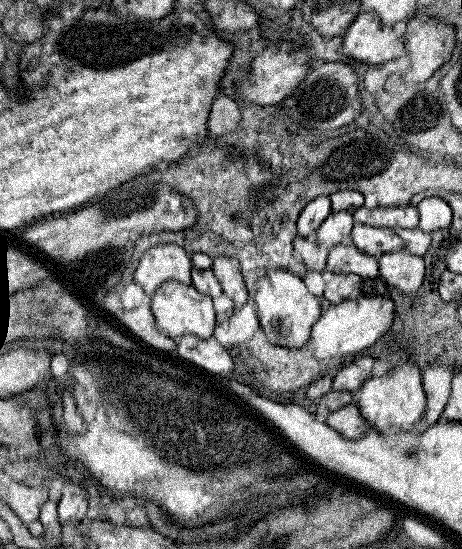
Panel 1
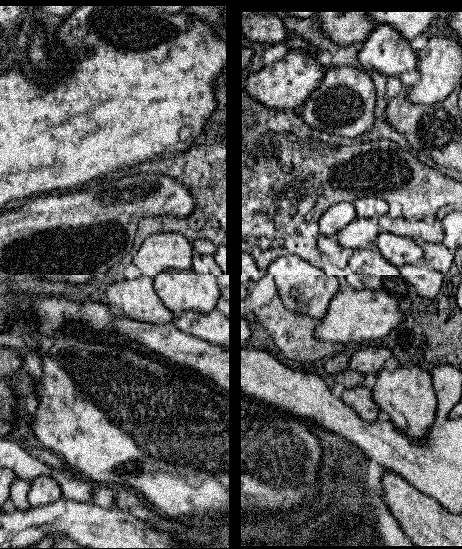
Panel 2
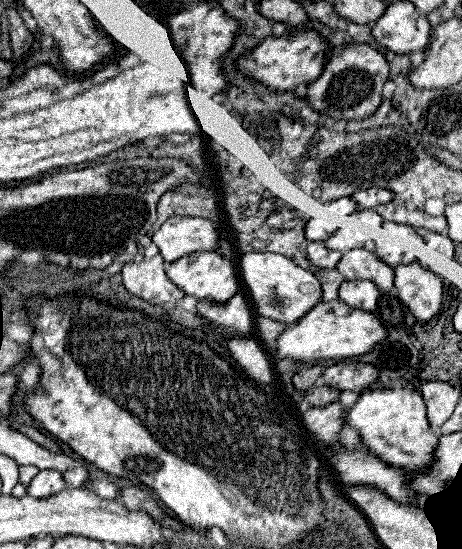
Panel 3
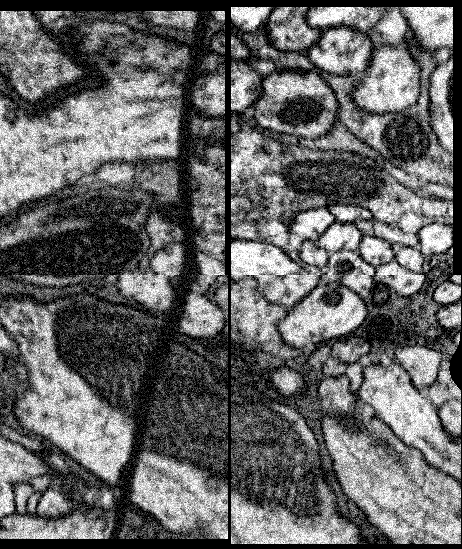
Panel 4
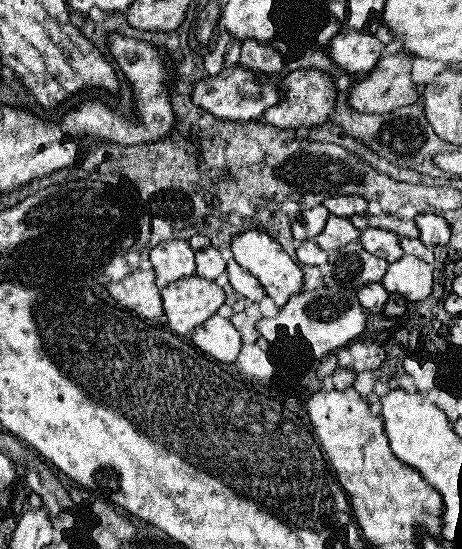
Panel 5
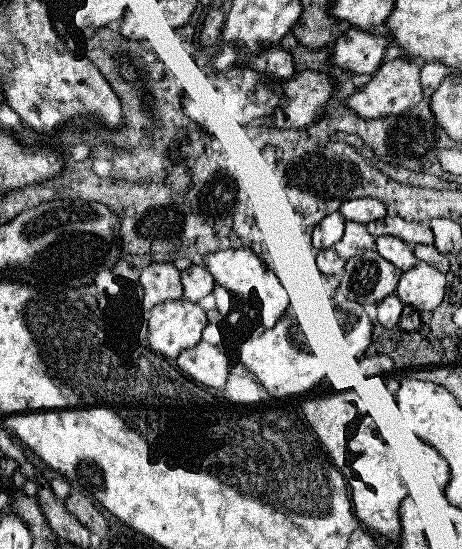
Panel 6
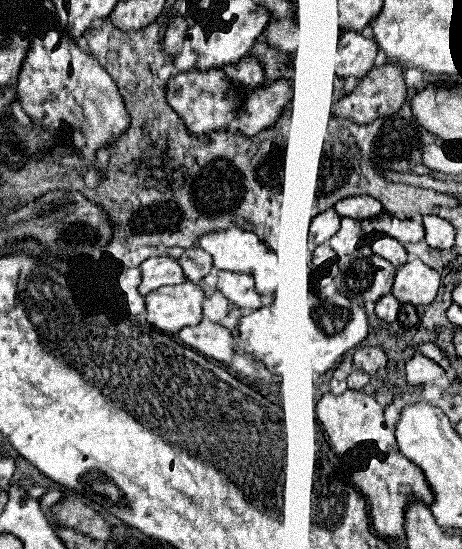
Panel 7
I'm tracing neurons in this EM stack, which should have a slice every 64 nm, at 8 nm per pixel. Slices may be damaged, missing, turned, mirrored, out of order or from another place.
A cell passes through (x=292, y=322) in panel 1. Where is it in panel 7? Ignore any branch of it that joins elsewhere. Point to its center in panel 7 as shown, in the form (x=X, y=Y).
(x=236, y=251)

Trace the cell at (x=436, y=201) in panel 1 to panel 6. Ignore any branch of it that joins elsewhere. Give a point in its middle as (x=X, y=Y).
(x=449, y=236)

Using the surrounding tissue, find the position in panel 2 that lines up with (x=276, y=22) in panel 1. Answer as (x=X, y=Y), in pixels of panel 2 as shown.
(x=300, y=24)

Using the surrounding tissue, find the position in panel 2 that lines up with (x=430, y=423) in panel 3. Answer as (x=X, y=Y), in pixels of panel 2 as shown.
(x=441, y=409)

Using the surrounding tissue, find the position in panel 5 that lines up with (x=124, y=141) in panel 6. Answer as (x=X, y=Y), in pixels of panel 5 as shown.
(x=129, y=130)

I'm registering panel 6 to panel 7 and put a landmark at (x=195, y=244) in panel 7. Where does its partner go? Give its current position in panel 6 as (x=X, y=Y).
(x=195, y=256)

